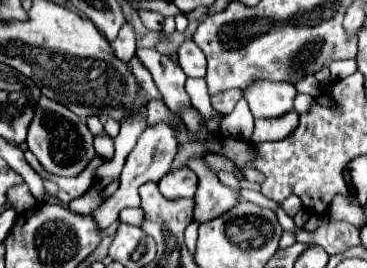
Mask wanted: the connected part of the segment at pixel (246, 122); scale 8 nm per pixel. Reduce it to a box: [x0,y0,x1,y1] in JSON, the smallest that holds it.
[220,98,254,140]

